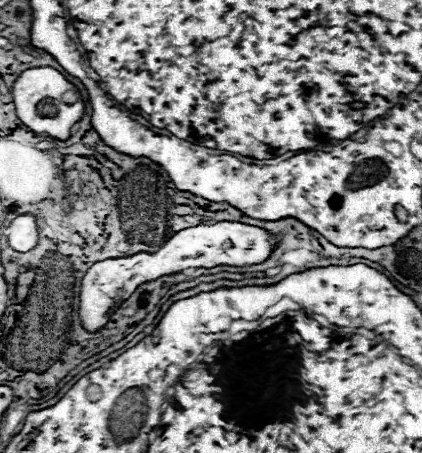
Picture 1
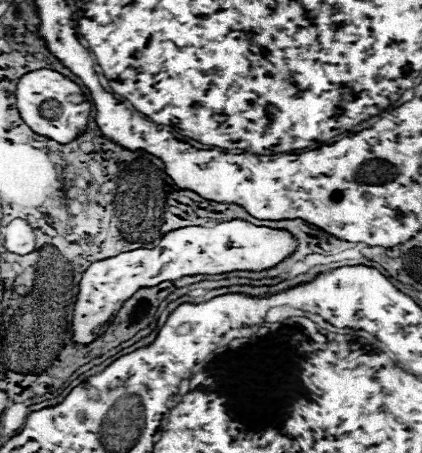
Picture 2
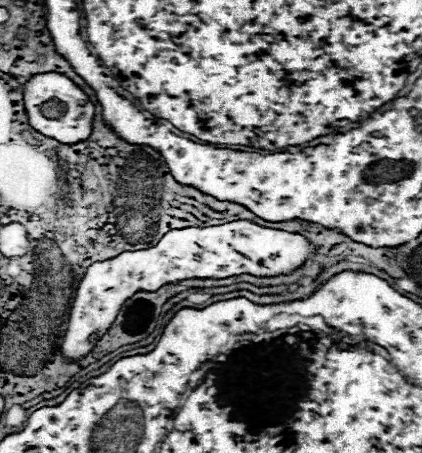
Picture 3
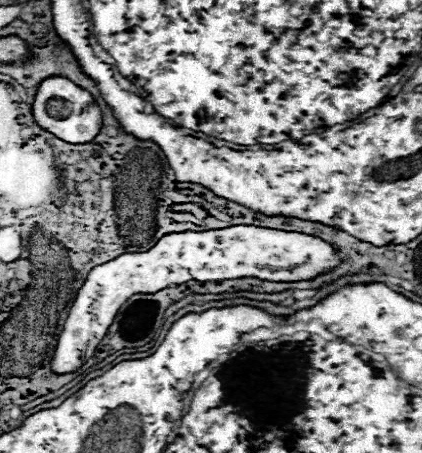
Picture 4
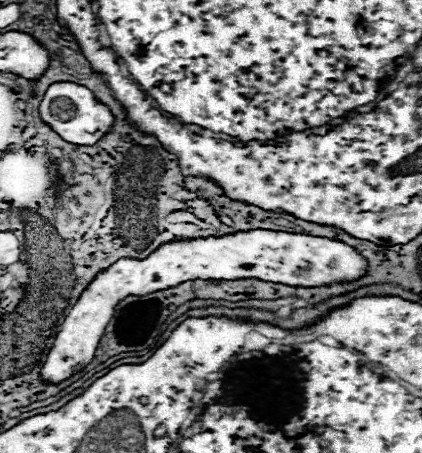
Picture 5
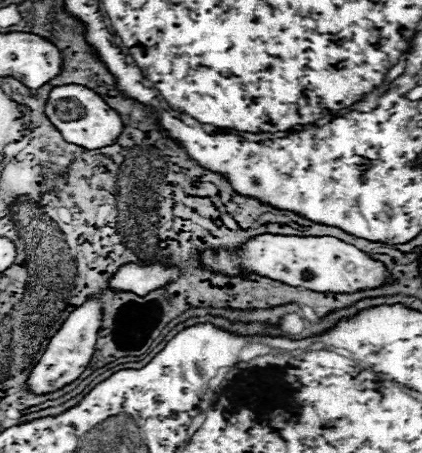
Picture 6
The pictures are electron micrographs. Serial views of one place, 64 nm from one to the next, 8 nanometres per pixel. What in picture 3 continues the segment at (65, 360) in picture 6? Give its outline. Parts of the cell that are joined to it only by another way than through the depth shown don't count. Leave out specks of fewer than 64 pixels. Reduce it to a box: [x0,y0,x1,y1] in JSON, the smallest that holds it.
[60,220,316,362]

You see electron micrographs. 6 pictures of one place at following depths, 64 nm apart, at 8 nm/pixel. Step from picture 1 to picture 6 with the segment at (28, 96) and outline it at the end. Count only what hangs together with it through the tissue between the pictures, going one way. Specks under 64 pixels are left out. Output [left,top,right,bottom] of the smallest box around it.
[46,84,124,150]

